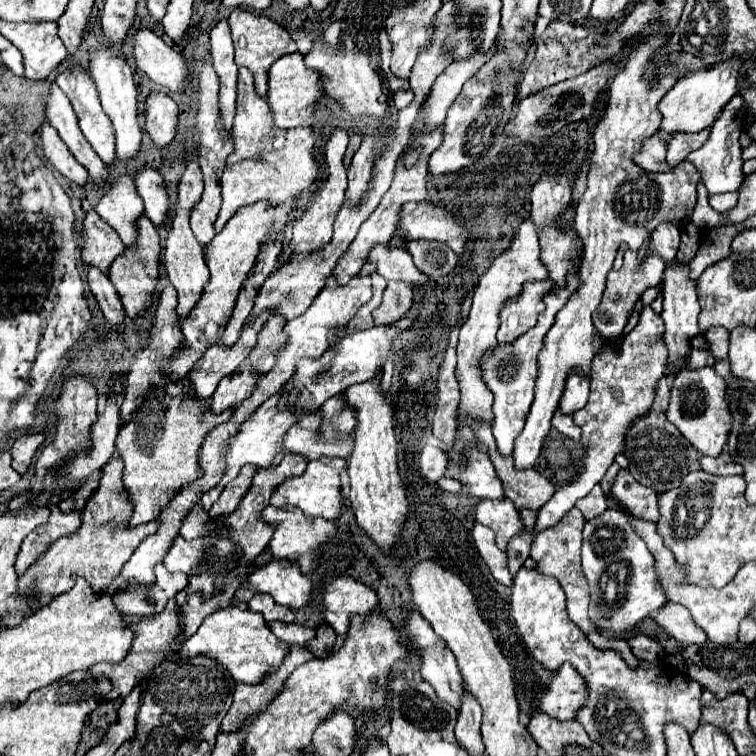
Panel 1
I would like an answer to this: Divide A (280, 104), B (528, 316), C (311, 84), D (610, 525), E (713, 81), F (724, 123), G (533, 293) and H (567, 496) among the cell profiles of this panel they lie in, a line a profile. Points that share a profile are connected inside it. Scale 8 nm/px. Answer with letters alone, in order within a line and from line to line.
A C
B G
D
E
F
H

